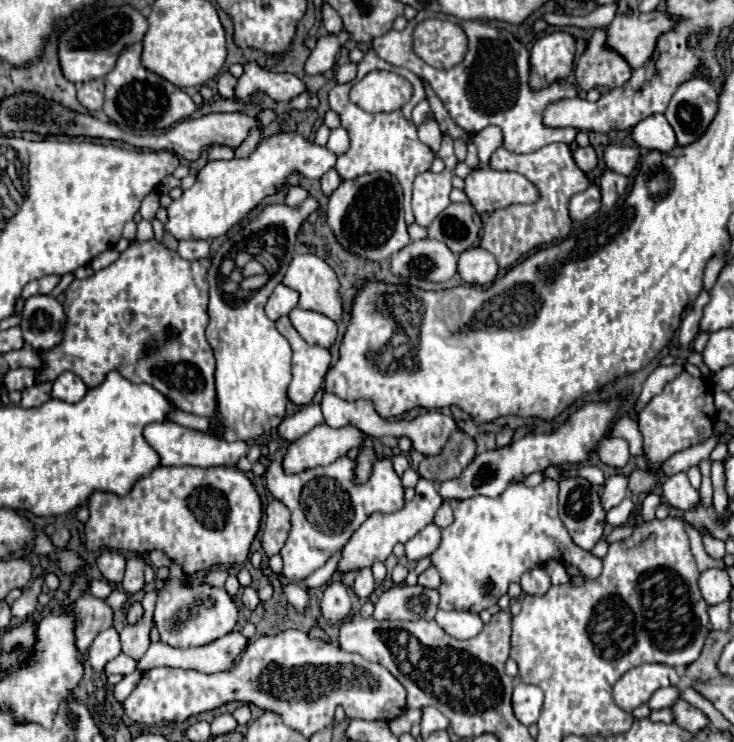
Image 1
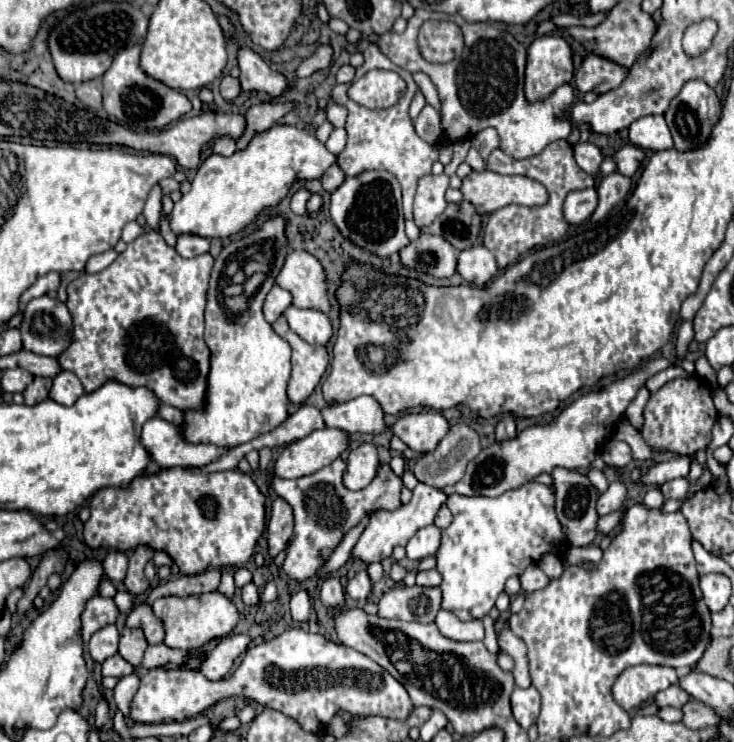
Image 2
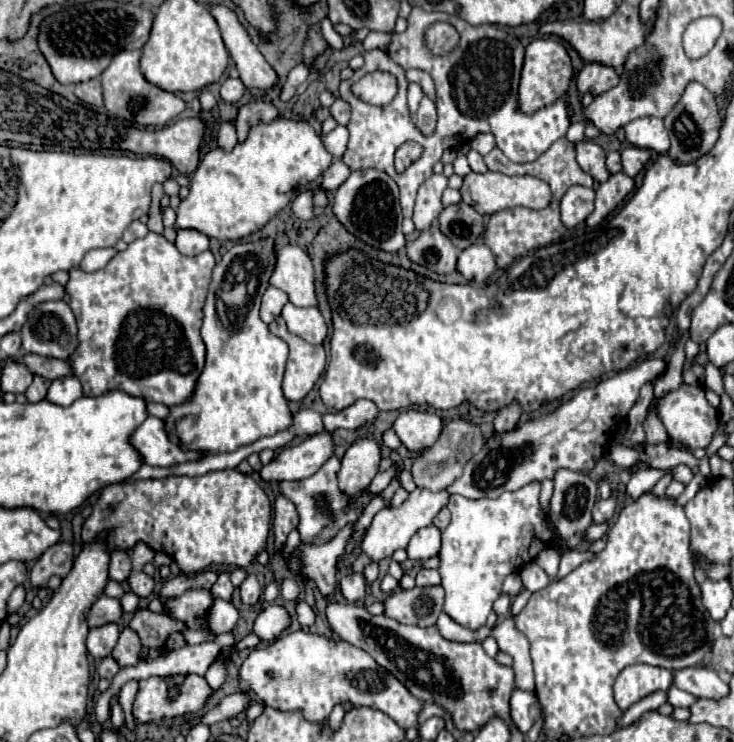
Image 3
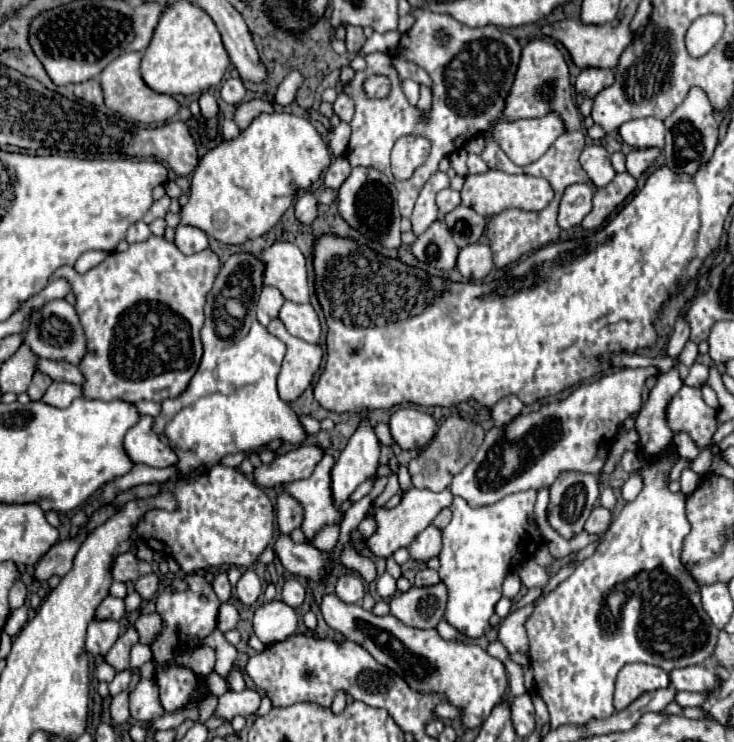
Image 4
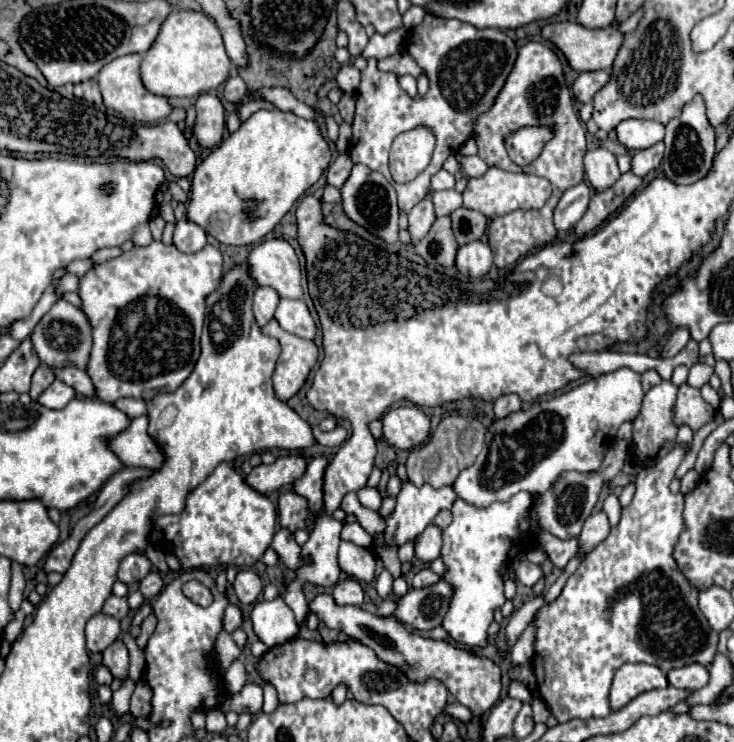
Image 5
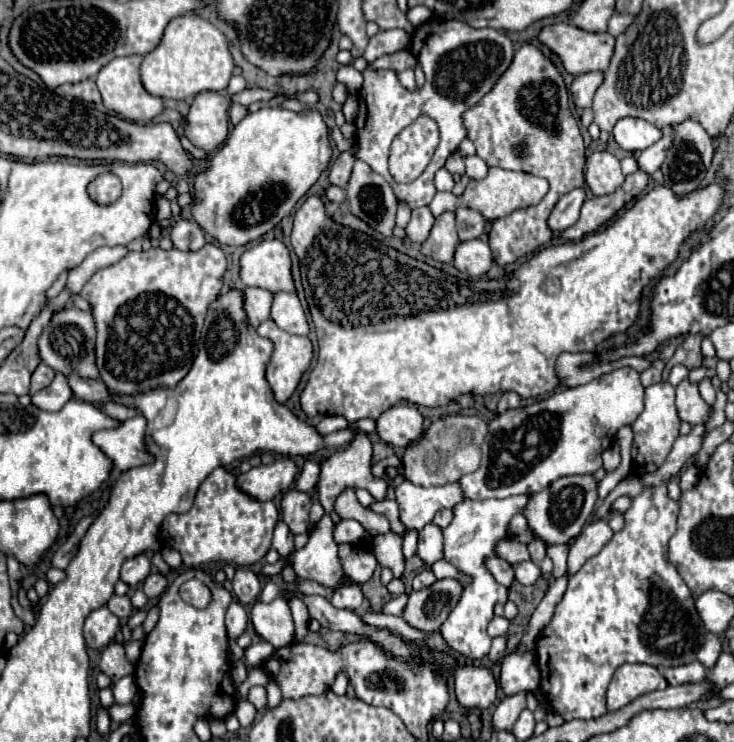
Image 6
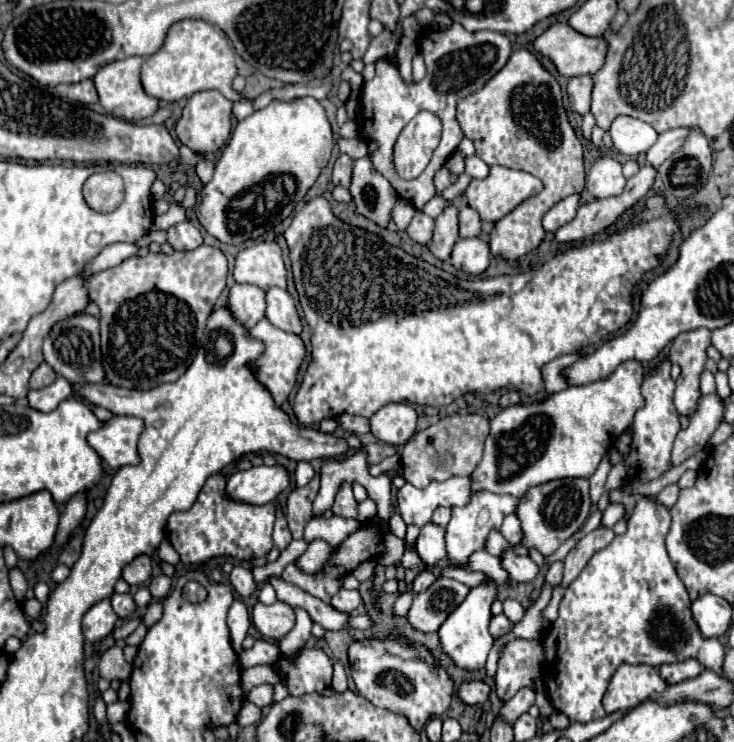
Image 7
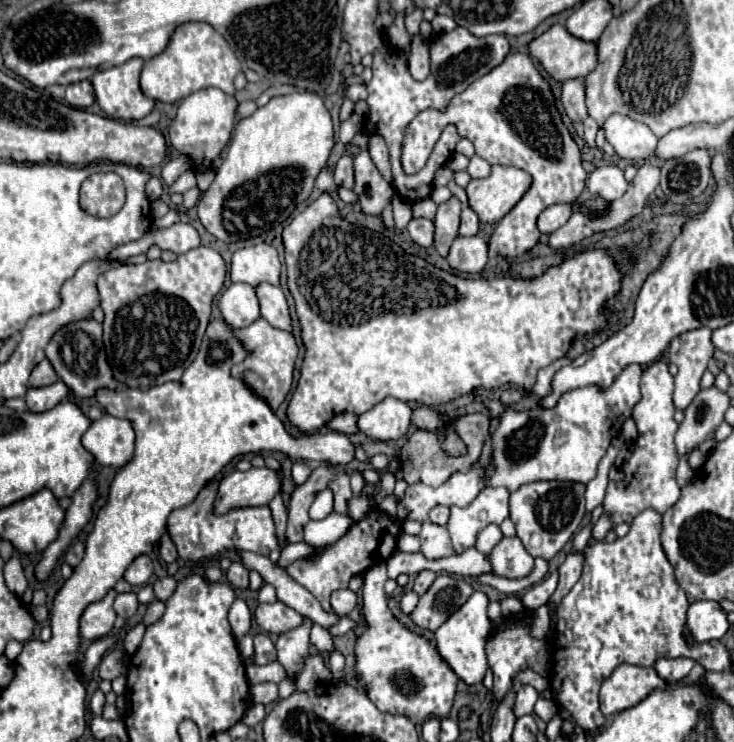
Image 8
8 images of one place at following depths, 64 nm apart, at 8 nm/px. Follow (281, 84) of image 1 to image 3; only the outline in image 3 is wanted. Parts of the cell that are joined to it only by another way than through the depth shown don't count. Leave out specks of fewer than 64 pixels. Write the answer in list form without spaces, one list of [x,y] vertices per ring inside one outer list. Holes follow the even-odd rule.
[[[210,4],[210,14],[220,26],[222,40],[240,72],[240,80],[246,88],[270,88],[276,84],[278,76],[264,60],[246,28],[240,24],[236,12],[224,4]]]

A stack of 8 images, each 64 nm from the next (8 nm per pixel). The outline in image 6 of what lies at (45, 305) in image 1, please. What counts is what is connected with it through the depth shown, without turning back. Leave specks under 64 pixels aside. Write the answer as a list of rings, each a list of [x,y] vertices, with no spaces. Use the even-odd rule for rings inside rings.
[[[68,306],[62,312],[54,314],[54,318],[44,328],[44,332],[38,340],[42,362],[48,364],[50,368],[54,368],[56,372],[60,372],[64,376],[78,374],[82,378],[98,380],[100,374],[98,374],[98,366],[96,366],[96,348],[94,348],[94,344],[96,344],[94,316],[90,312],[82,312],[74,306]]]

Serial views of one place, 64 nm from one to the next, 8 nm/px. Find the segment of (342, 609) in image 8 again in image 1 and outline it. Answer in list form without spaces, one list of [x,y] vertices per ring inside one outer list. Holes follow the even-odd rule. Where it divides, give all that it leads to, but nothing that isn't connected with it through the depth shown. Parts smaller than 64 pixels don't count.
[[[362,568],[354,580],[354,586],[352,586],[352,592],[358,596],[358,598],[370,598],[370,594],[374,592],[374,578],[372,578],[372,570],[370,568]]]

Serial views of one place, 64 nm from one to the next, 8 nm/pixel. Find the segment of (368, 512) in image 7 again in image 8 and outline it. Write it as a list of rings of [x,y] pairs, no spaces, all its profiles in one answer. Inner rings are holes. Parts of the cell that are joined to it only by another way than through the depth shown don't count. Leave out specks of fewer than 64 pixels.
[[[352,496],[350,500],[348,500],[348,516],[354,520],[354,522],[358,522],[370,508],[374,508],[376,506],[376,502],[374,502],[374,498],[356,498],[356,496]]]

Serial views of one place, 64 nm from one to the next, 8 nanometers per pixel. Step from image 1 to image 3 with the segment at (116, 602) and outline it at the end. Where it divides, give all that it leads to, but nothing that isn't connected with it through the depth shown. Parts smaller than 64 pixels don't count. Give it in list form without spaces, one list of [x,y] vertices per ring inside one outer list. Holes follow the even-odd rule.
[[[126,592],[126,594],[120,598],[120,602],[122,602],[124,612],[136,612],[136,610],[138,610],[138,604],[140,604],[140,598],[138,598],[134,592]]]

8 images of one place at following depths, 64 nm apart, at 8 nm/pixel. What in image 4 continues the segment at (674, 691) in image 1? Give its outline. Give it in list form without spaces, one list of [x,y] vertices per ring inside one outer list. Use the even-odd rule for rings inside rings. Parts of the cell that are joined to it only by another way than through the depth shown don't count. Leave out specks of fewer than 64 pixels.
[[[678,692],[680,706],[700,706],[708,698],[708,692]]]

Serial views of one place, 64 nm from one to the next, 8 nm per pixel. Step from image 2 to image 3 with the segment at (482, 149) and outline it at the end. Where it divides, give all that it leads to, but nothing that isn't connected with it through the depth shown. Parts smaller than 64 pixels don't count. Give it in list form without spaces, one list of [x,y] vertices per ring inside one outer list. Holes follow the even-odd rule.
[[[478,134],[474,136],[474,140],[470,140],[470,148],[482,156],[486,156],[494,146],[496,146],[496,140],[490,134]]]

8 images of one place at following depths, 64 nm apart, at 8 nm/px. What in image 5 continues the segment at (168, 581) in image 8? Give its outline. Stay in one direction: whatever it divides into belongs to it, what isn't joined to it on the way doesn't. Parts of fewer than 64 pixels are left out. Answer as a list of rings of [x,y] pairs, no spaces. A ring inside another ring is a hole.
[[[150,572],[150,574],[140,582],[138,588],[140,588],[140,592],[146,596],[146,600],[150,600],[150,598],[154,598],[154,596],[160,594],[160,590],[164,588],[164,582],[162,582],[162,578],[160,578],[158,572]]]

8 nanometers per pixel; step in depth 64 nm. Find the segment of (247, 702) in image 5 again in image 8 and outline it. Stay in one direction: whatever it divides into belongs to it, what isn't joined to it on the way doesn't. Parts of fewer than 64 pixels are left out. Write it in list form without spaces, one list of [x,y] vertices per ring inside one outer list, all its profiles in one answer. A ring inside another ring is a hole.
[[[264,682],[264,684],[254,684],[252,686],[252,700],[258,704],[272,704],[278,698],[278,686],[274,682]]]

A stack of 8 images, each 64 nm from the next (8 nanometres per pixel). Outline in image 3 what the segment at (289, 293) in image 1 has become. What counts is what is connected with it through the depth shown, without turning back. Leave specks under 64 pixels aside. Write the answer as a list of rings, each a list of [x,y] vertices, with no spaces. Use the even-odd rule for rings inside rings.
[[[270,286],[270,288],[264,292],[264,296],[262,296],[262,306],[260,306],[260,318],[262,318],[262,322],[270,324],[274,318],[278,318],[280,312],[282,312],[282,306],[284,306],[286,302],[288,302],[286,292],[282,292],[282,290]]]

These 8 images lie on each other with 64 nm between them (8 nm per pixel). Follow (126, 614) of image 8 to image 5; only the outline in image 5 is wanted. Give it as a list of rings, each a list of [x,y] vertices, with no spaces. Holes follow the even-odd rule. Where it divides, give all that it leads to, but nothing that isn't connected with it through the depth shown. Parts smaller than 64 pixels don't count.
[[[110,596],[110,598],[104,602],[102,612],[106,612],[108,616],[114,616],[114,618],[118,618],[118,620],[122,620],[122,618],[130,612],[130,606],[128,606],[128,600],[126,600],[126,598]]]

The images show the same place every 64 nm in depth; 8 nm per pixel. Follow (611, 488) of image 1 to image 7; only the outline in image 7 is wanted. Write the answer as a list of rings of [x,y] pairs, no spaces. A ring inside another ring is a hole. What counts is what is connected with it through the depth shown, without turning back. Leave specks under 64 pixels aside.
[[[596,528],[594,532],[586,534],[566,556],[564,560],[564,578],[562,578],[562,588],[568,588],[578,574],[582,572],[582,568],[586,566],[586,562],[590,560],[590,556],[594,552],[598,552],[598,548],[604,548],[606,544],[610,544],[614,540],[614,532],[610,528]]]

